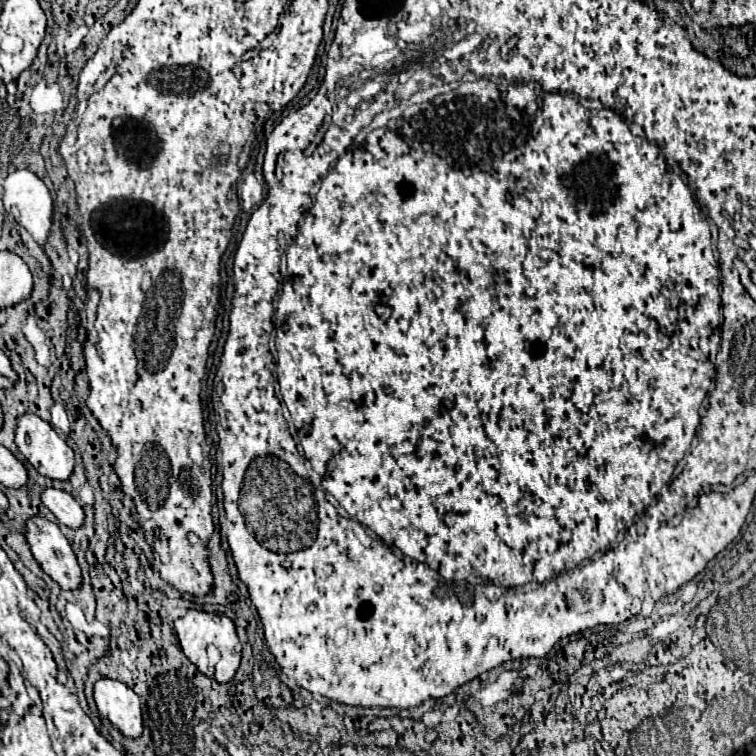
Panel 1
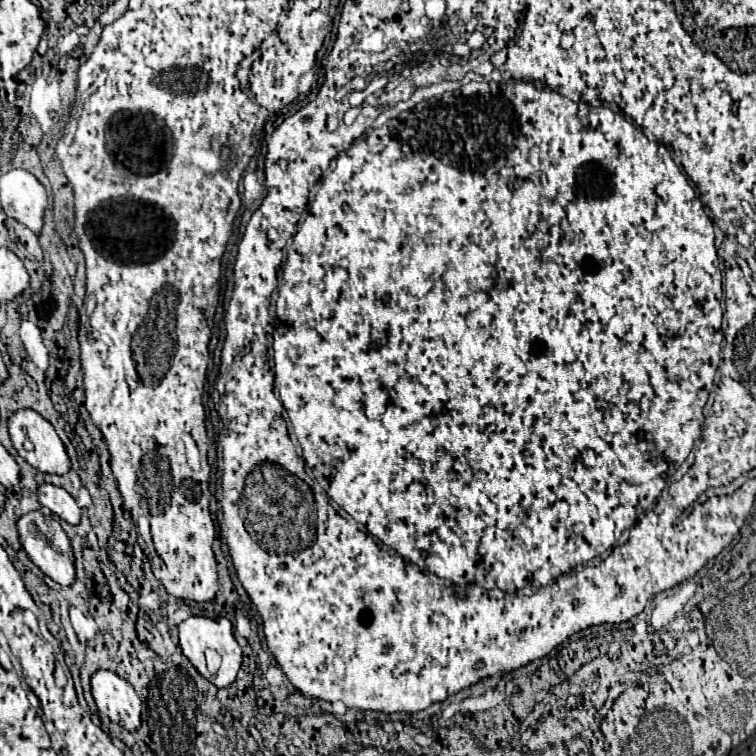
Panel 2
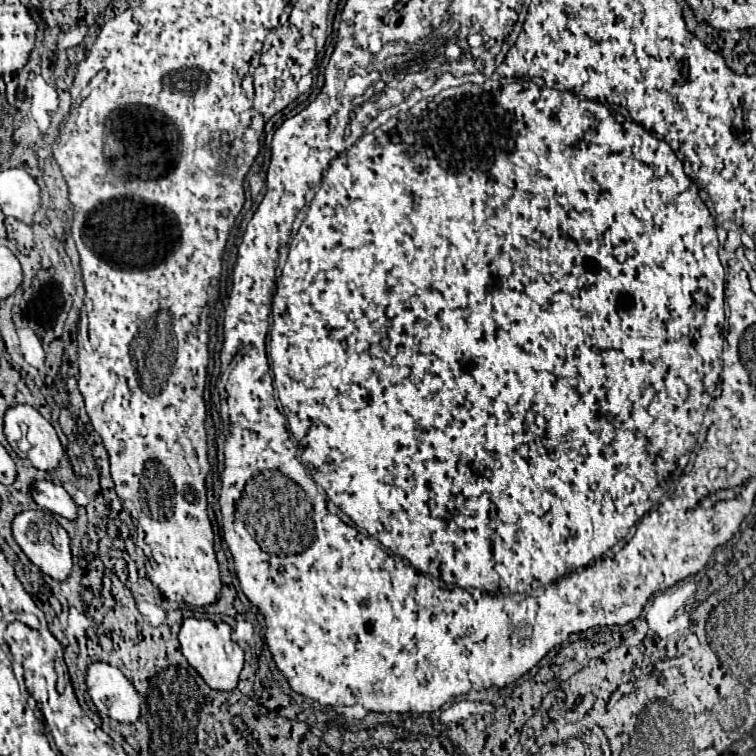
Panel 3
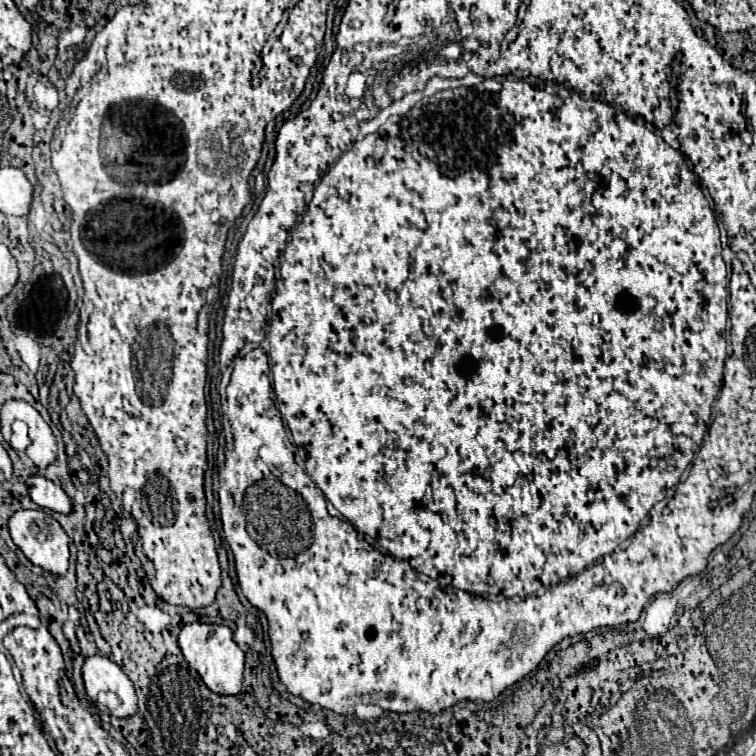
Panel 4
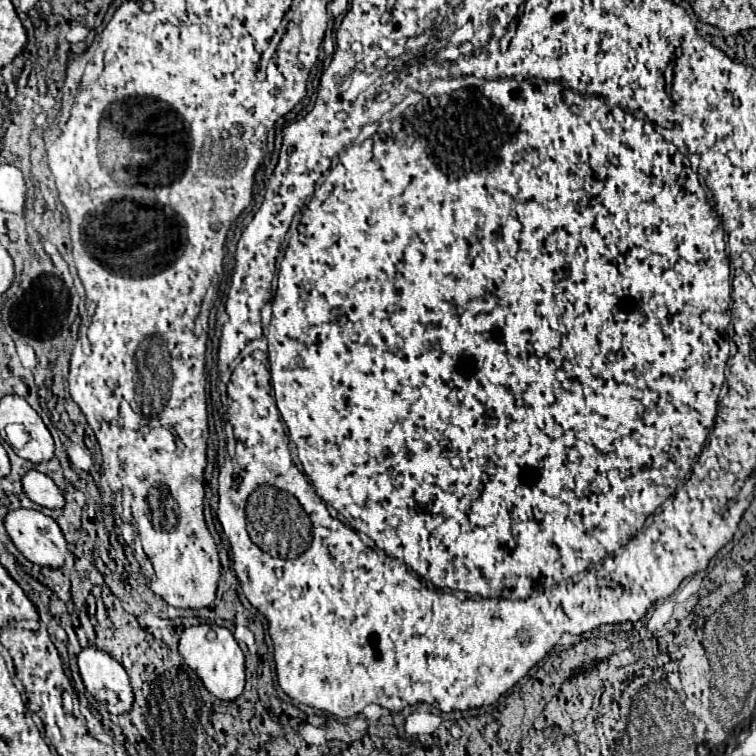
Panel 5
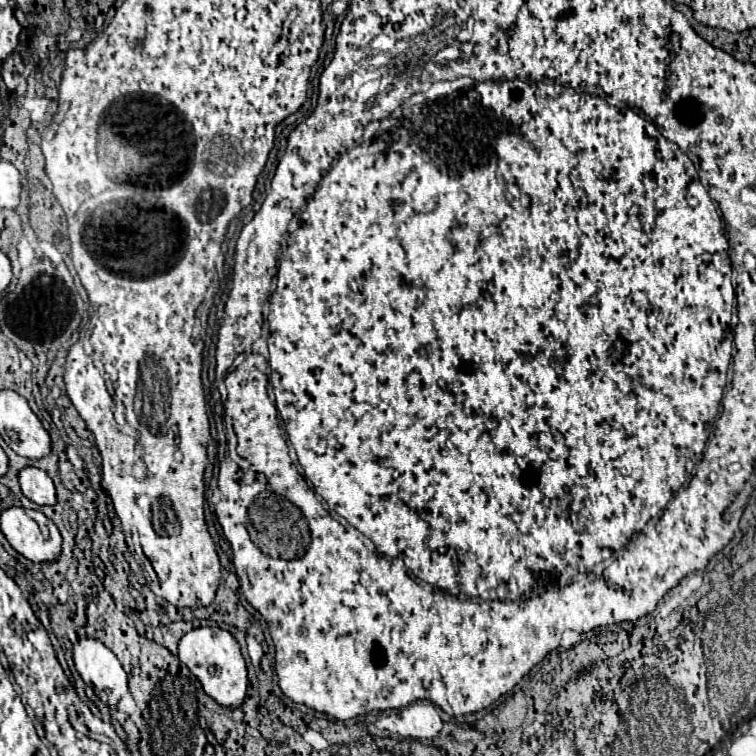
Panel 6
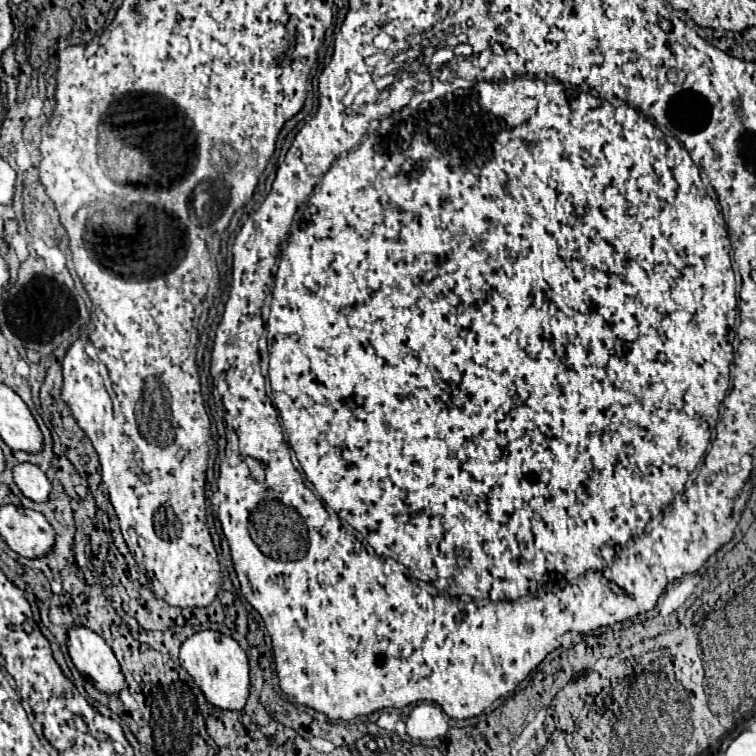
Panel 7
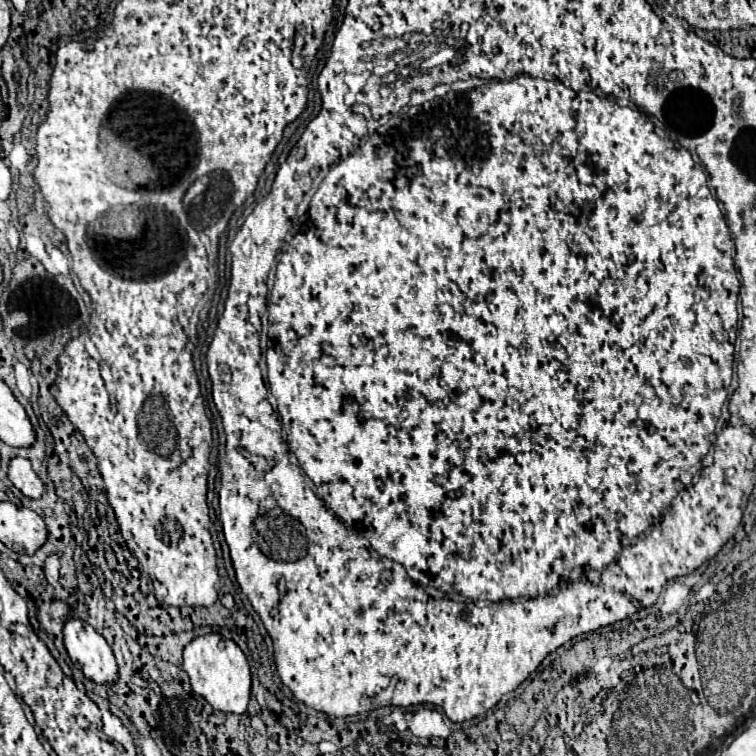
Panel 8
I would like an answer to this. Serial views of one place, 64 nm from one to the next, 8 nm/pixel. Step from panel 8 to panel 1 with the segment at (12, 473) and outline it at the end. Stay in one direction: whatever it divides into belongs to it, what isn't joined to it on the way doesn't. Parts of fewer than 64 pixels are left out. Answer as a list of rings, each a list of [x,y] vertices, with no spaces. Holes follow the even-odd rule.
[[[46,488],[42,492],[42,502],[58,518],[60,524],[74,528],[74,530],[84,526],[84,510],[68,492],[56,490],[56,488]]]

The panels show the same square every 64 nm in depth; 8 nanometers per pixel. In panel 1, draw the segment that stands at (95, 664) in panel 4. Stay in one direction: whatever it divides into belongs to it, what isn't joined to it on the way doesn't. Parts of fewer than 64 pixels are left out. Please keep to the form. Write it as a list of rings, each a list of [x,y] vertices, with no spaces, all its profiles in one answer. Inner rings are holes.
[[[100,678],[94,686],[94,700],[100,716],[108,718],[124,736],[138,738],[142,734],[140,698],[126,684]]]

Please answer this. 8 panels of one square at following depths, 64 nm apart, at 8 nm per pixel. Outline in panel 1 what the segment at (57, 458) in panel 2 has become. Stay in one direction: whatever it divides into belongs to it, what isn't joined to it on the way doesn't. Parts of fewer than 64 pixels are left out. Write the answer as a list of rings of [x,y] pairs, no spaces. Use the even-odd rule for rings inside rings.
[[[36,414],[18,418],[16,446],[38,474],[50,480],[68,480],[74,470],[72,448],[54,432],[54,428]]]

